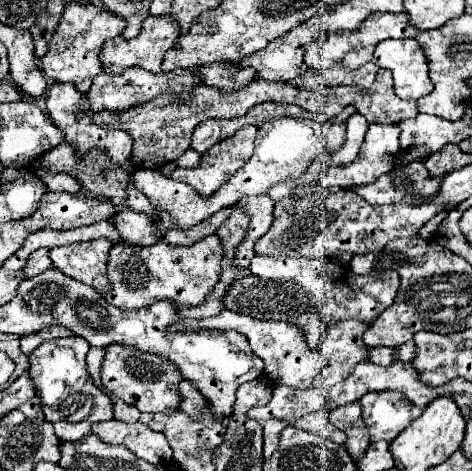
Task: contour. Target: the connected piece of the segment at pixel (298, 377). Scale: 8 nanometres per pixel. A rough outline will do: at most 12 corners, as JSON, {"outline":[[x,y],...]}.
{"outline":[[224,309],[184,331],[234,329],[248,337],[274,383],[308,389],[326,357],[302,331]]}

